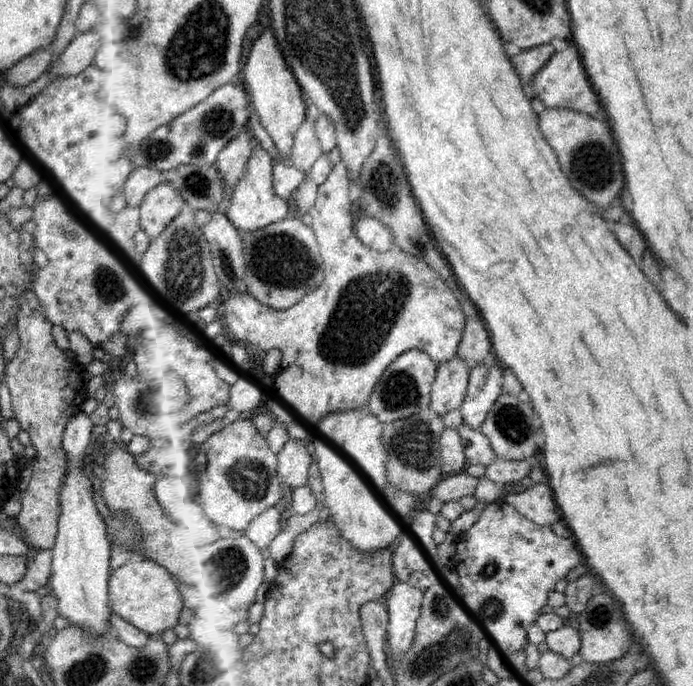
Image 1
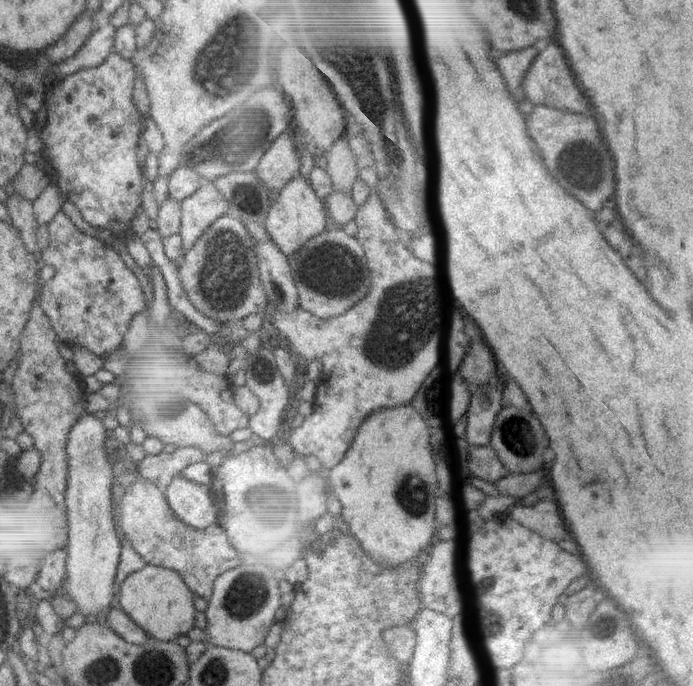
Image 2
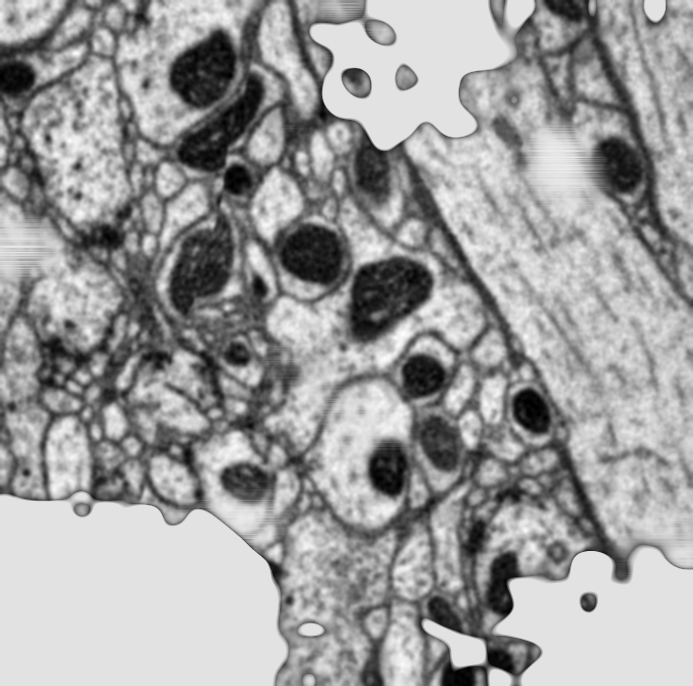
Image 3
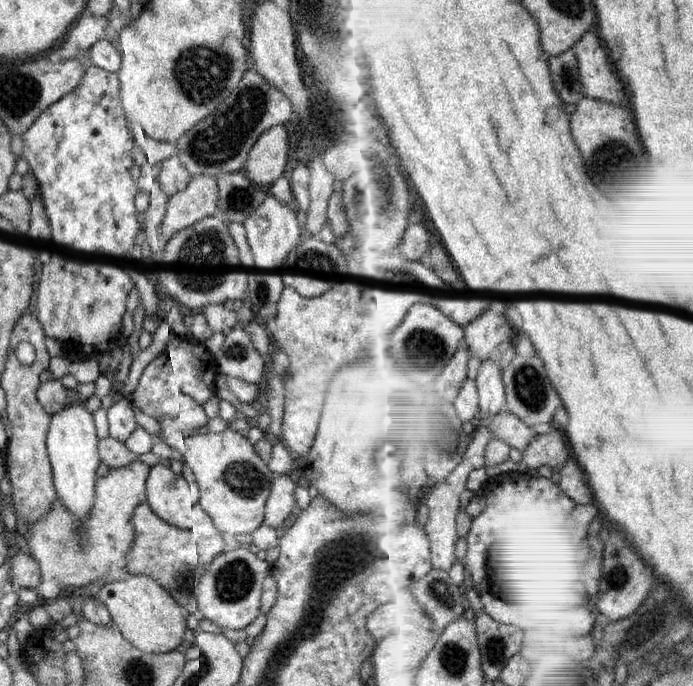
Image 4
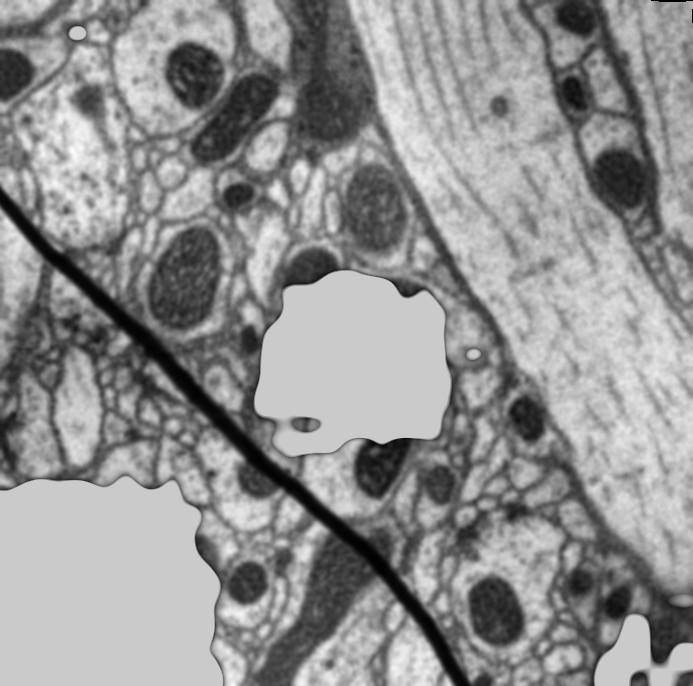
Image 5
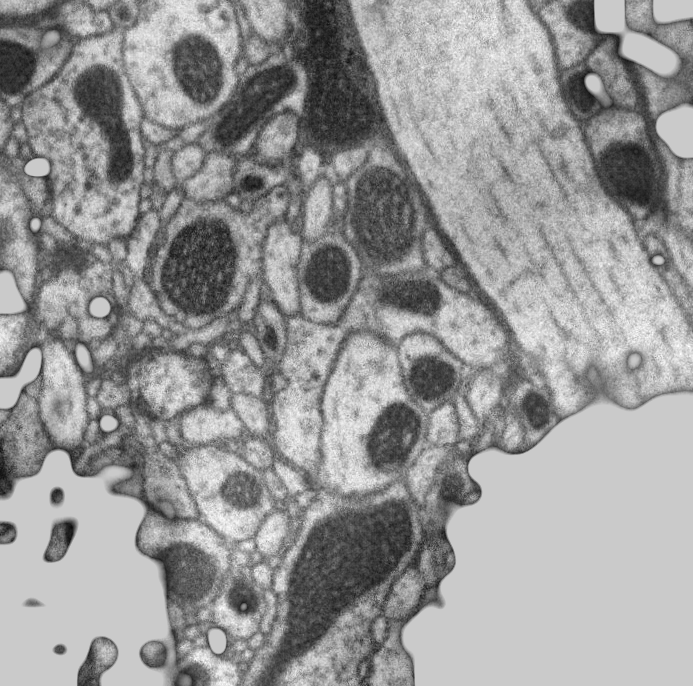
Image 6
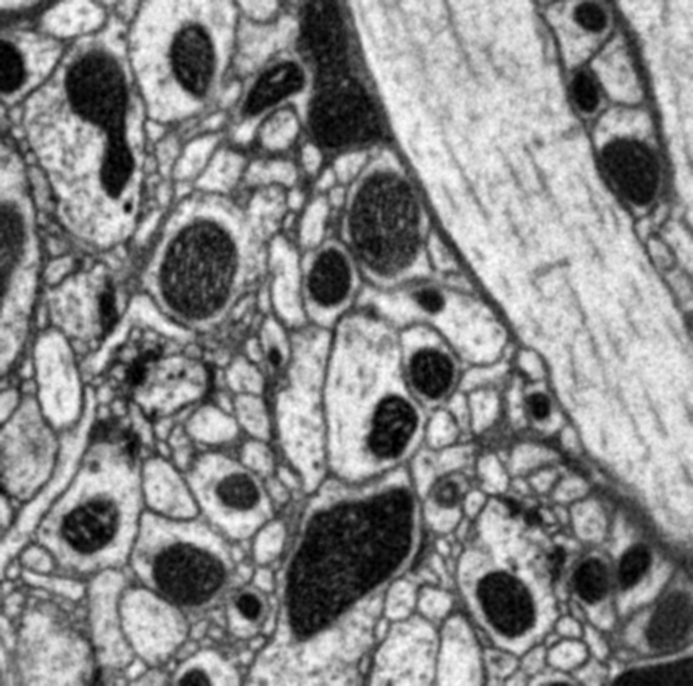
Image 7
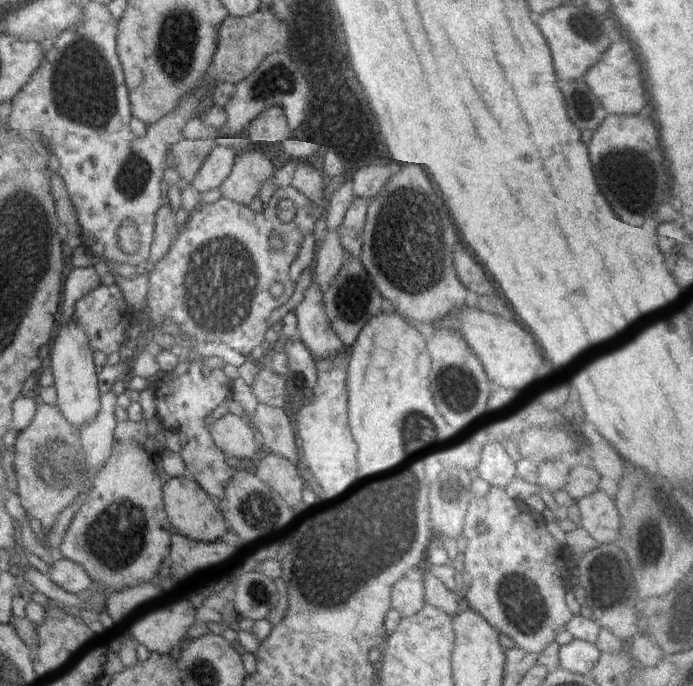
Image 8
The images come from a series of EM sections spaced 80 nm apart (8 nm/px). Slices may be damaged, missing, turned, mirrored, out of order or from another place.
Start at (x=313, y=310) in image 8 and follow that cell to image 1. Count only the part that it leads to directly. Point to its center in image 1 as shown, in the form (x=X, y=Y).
(x=254, y=206)

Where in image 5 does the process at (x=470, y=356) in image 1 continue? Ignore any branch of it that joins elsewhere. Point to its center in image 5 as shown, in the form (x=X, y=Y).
(x=481, y=385)

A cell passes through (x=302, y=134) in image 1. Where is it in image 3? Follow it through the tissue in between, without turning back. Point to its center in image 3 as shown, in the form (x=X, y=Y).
(x=322, y=160)

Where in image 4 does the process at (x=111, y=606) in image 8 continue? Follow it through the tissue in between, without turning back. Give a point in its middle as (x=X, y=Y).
(x=113, y=668)

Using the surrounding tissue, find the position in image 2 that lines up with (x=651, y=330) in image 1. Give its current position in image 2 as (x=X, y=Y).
(x=635, y=327)

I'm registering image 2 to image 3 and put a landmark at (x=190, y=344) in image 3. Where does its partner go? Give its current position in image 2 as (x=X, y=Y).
(x=213, y=362)

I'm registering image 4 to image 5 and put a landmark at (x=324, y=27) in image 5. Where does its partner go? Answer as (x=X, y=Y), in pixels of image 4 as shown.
(x=326, y=31)

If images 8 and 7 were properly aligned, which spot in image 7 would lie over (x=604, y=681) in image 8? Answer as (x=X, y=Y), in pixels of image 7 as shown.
(x=590, y=681)

